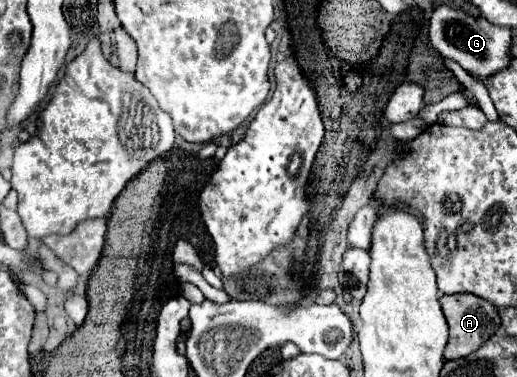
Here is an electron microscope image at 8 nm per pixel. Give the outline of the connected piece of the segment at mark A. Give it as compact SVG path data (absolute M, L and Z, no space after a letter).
M451 294L439 298L443 314L449 324L449 342L445 346L445 360L455 360L469 356L475 352L497 328L499 328L499 314L497 308L491 306L487 300L473 296L473 294Z

